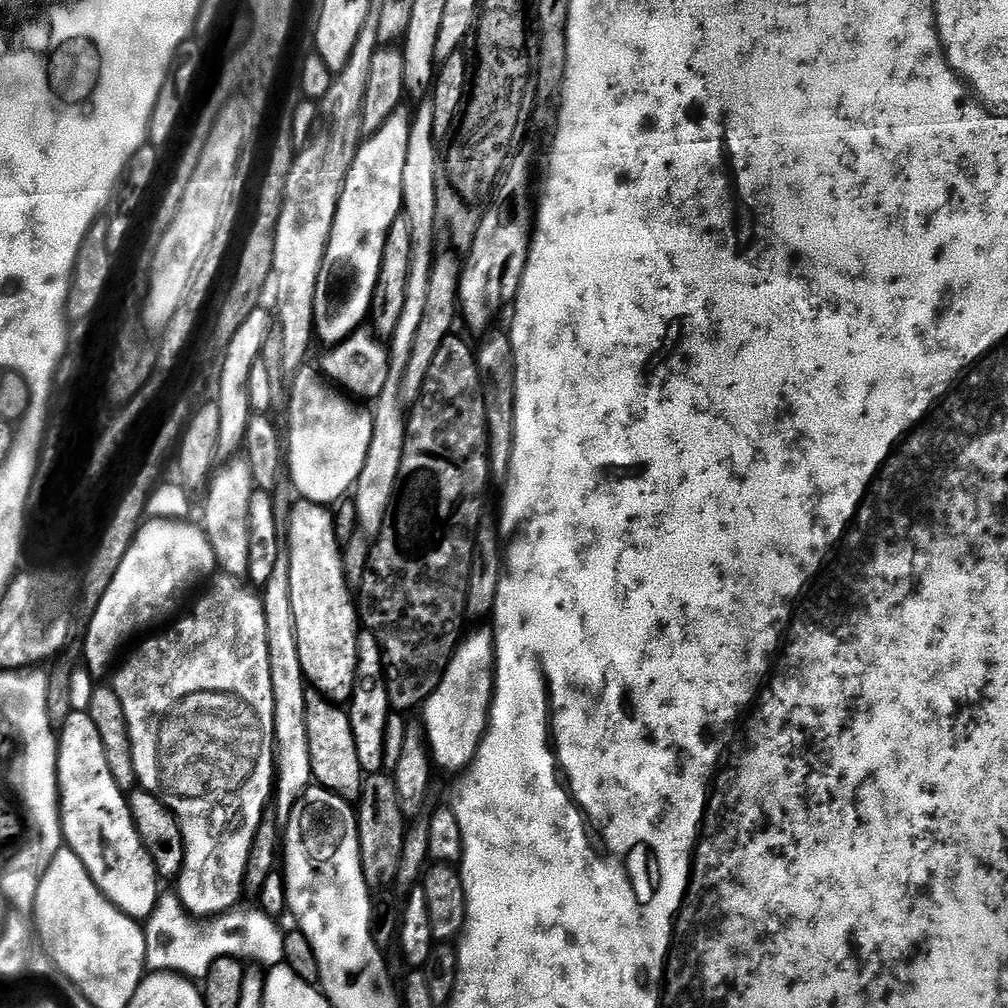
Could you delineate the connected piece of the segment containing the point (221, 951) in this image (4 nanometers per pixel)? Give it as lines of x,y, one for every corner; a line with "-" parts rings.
161,895
156,902
156,909
149,914
144,928
147,971
173,972
178,976
187,976
193,982
200,982
208,975
213,962
220,957
234,957
264,968
283,963
284,932
282,928
278,928
278,922
262,912
258,914
257,930
244,930
248,924
247,918
236,915
225,914
207,922
193,922
184,905
180,903
179,895

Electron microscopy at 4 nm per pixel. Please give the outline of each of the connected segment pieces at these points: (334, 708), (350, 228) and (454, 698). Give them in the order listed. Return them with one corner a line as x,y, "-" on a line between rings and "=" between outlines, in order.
308,690
305,691
305,696
306,734
310,738
310,770
313,781
344,800
359,801
366,773
358,763
358,750
354,747
354,730
350,730
347,711
341,705
327,700
321,692
=
407,107
394,110
379,130
356,149
356,157
346,174
314,294
314,332
325,340
325,345
342,343
363,325
360,324
363,320
365,323
372,311
386,234
390,234
390,226
394,226
404,206
402,169
406,167
411,129
=
476,628
470,632
456,645
456,653
446,666
442,682
438,682
422,705
422,732
431,763
437,769
445,768
457,774
463,773
472,763
480,741
484,739
496,686
496,638
493,629

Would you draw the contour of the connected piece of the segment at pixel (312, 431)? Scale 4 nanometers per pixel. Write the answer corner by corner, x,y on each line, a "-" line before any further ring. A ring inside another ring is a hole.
308,367
295,369
293,375
296,377
292,380
292,401
288,404
286,472
287,475
288,472
292,475
292,484
300,491
299,495
303,499
311,504
332,506
343,501
356,487
356,479
362,473
363,463
366,462
367,451
370,449
371,435
374,434
373,413
368,408
355,408
352,405
355,403
347,395
337,391
315,367

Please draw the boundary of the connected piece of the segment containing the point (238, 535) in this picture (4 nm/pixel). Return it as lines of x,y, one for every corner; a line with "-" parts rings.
239,459
232,460
229,464
221,463
213,471
211,481
203,493
205,496
202,527
217,565
227,575
242,578
247,575
250,562
250,498
254,485
247,459

